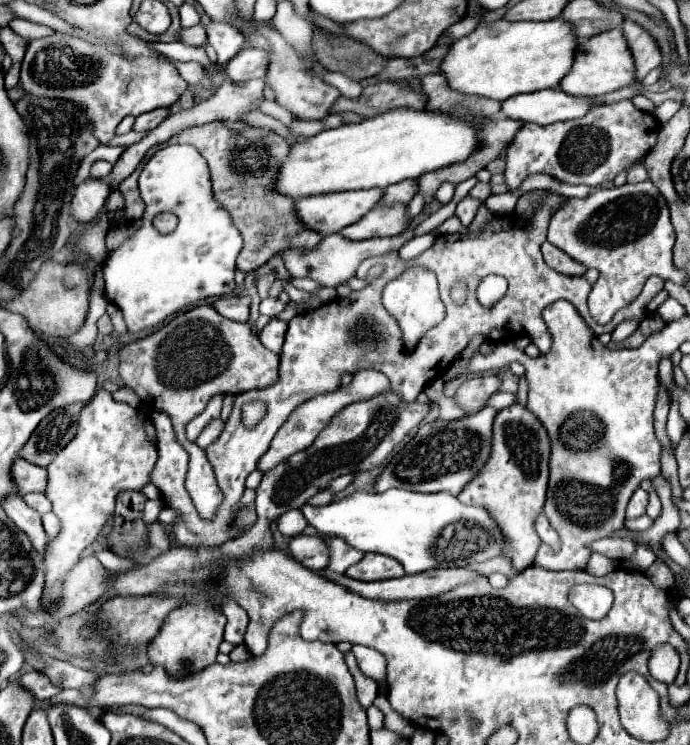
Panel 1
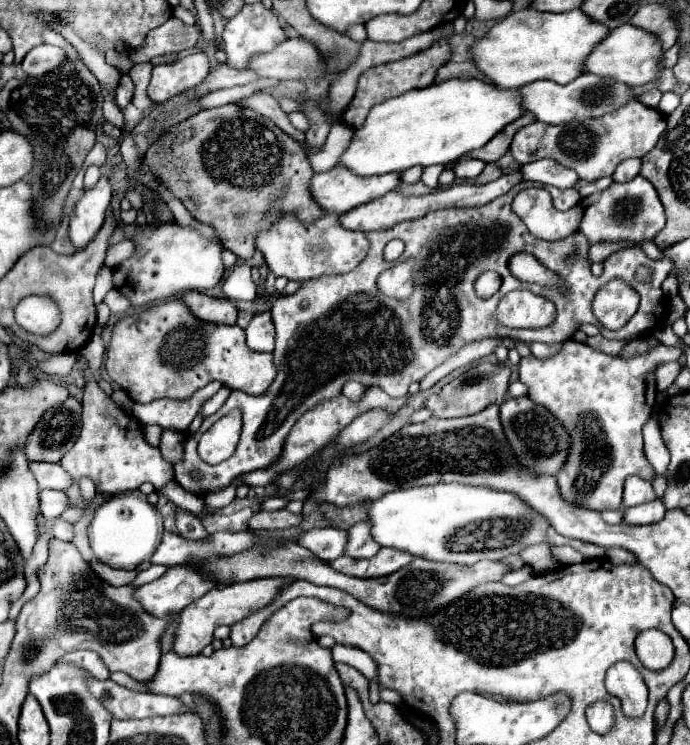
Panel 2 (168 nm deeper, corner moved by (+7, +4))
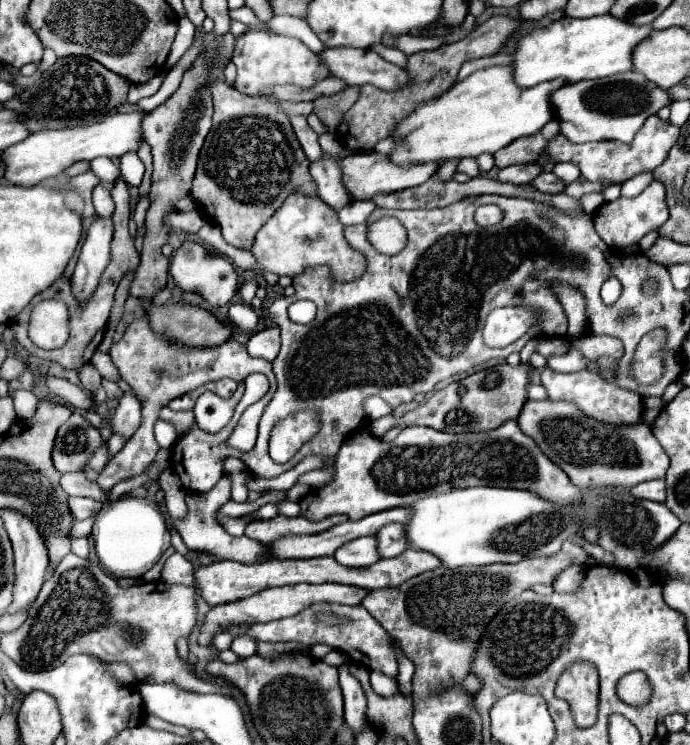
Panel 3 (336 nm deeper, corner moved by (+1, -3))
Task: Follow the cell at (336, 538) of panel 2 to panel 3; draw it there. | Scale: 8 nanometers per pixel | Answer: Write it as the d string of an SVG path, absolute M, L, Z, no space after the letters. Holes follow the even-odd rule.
M375 536L355 538L341 546L333 558L343 566L371 566L381 560L381 554L377 550L377 538Z

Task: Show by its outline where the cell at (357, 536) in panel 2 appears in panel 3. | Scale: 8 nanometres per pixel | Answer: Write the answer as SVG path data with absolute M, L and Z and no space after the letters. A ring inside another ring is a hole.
M387 524L377 532L377 538L379 538L379 552L383 558L399 556L407 548L411 548L405 536L405 524Z

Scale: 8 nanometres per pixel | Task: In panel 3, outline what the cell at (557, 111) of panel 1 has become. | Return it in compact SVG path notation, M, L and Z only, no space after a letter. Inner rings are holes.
M639 72L613 74L601 80L581 80L567 84L551 96L561 132L571 142L593 142L593 140L619 140L631 142L643 122L657 114L661 108L671 106L673 98L667 90L639 76Z

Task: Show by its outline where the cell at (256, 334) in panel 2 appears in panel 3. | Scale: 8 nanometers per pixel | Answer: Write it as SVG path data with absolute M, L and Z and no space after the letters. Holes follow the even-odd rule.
M265 328L257 334L253 334L247 342L247 352L255 358L263 358L273 362L275 356L279 354L279 346L281 346L281 338L279 338L279 328Z

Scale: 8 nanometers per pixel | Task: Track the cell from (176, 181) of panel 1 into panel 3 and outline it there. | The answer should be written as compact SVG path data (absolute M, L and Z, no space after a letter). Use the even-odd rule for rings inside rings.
M185 242L171 256L171 260L173 260L173 276L175 276L177 286L181 290L189 290L189 292L201 294L213 306L229 304L231 298L235 296L237 288L239 288L239 278L237 278L237 272L233 270L231 262L227 262L227 258L223 258L219 254L209 254L209 250L203 250L203 246L199 246L199 244Z

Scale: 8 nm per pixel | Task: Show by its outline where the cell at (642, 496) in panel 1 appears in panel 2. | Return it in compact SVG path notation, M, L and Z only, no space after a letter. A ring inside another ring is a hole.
M629 477L625 481L625 493L623 493L623 509L653 501L655 493L649 481L641 479L641 477Z

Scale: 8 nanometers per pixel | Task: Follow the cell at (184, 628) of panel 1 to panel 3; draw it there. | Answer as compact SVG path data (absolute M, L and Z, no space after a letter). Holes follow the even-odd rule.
M295 584L295 586L281 586L281 588L267 588L251 598L243 598L243 600L235 600L229 604L221 604L215 606L209 614L207 614L207 622L203 626L203 632L199 636L199 642L203 646L211 644L213 636L229 624L257 624L257 622L271 622L271 620L281 620L287 616L295 616L301 610L309 608L311 604L317 602L335 602L335 604L347 604L347 606L359 606L363 596L367 596L369 592L365 588L355 588L355 586L345 586L345 584Z

